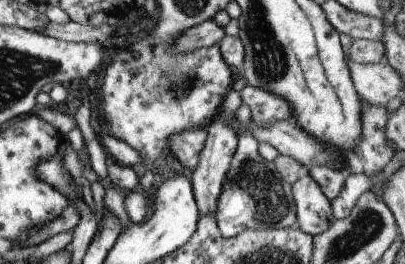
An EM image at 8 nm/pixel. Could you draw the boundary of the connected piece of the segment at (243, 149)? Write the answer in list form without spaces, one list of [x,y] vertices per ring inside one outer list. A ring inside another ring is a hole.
[[[240,104],[238,110],[236,110],[236,118],[238,118],[238,122],[240,122],[242,132],[240,132],[238,136],[236,154],[234,154],[234,158],[232,158],[230,170],[228,170],[228,174],[226,174],[226,182],[224,182],[224,186],[222,186],[222,192],[216,204],[216,220],[222,236],[226,238],[233,237],[245,229],[263,231],[295,226],[296,208],[292,184],[282,178],[282,175],[278,172],[273,161],[266,160],[260,156],[259,142],[250,134],[250,128],[248,128],[248,120],[251,119],[251,110],[246,104]]]

